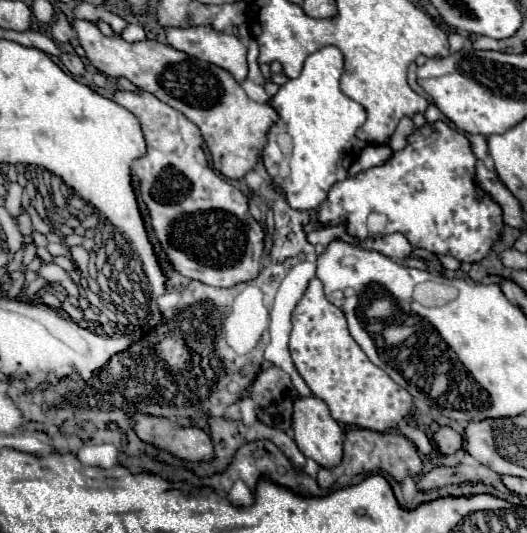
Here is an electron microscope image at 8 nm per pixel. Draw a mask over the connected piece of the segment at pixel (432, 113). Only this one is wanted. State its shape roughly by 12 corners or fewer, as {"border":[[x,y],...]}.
{"border":[[428,106],[424,112],[426,122],[432,126],[438,120],[454,126],[444,114],[434,106]]}

